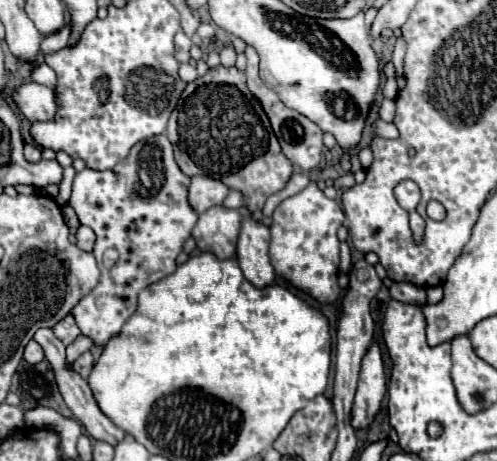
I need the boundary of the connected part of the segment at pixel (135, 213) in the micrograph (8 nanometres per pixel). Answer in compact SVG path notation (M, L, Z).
M165 134L151 136L147 140L137 142L125 160L121 160L111 170L91 170L85 168L73 180L73 194L71 194L71 208L77 212L81 224L89 226L97 234L97 242L93 254L97 258L101 280L99 284L73 308L73 316L81 332L95 340L95 344L105 346L107 340L121 330L127 318L137 308L137 294L153 282L173 274L175 260L183 248L183 242L191 236L191 230L197 222L197 214L187 202L187 188L191 178L181 172L173 158L173 146Z

